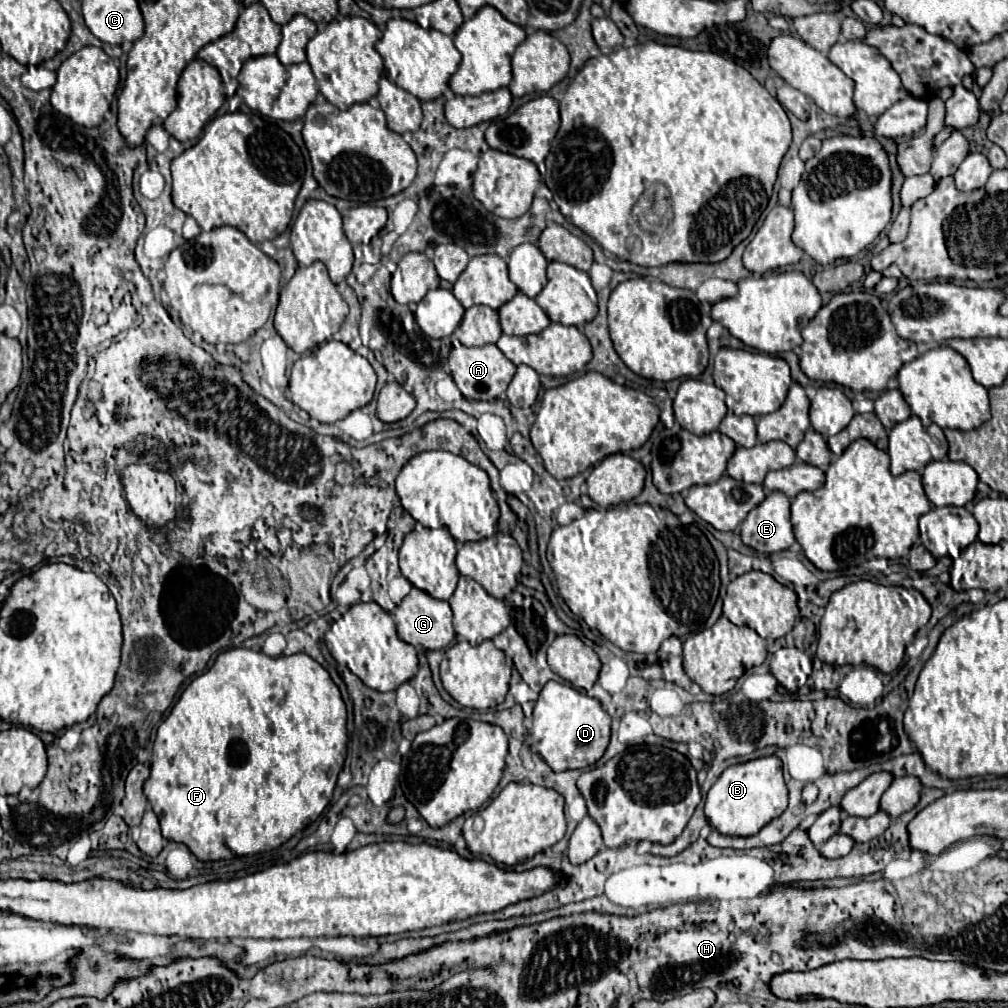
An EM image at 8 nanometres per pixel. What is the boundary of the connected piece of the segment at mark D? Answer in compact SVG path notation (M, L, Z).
M557 681L545 683L533 709L531 749L545 759L553 771L585 769L595 765L611 739L611 717L595 697Z

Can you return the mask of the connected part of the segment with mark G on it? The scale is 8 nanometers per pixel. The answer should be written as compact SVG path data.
M411 589L411 593L401 601L401 605L397 605L395 609L395 625L397 625L397 633L399 637L413 645L413 647L423 647L423 649L445 649L455 641L455 629L451 623L451 607L447 601L435 599L429 593L423 593L421 589Z

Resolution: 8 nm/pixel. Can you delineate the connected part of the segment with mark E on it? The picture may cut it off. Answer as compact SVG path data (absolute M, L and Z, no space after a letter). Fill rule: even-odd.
M775 491L765 501L749 511L741 523L741 539L745 545L759 553L779 553L795 543L795 535L789 521L791 501L783 493Z

